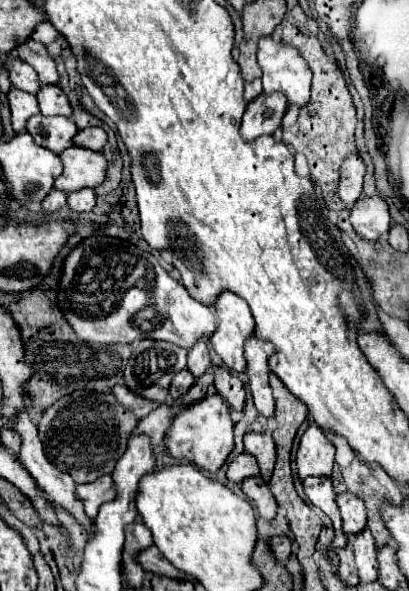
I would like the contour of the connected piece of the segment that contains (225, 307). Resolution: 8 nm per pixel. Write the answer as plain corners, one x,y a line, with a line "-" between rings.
220,292
214,302
218,326
210,336
214,352
236,372
244,372
244,342
254,334
254,318
248,304
232,292

